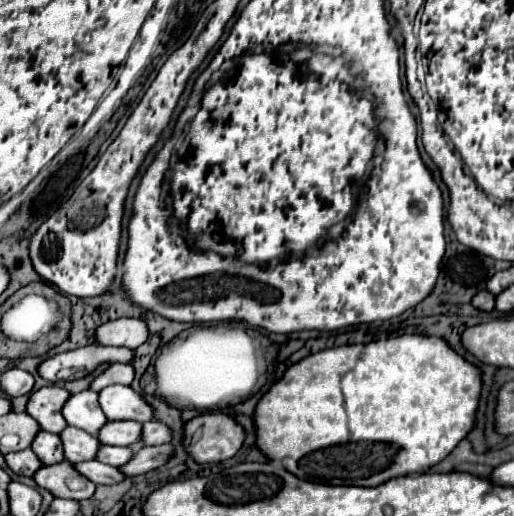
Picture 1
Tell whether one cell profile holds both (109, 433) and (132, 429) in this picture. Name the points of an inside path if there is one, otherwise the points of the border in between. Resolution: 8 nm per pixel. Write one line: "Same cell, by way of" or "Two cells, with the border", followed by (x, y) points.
Same cell, by way of (120, 427)

